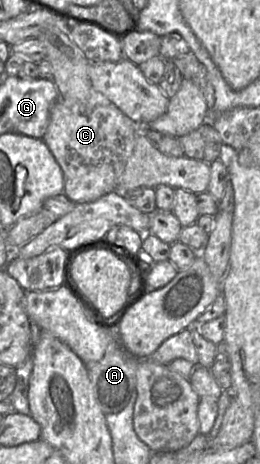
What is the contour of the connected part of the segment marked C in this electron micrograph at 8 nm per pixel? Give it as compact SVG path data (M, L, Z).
M68 26L47 27L38 39L43 43L46 59L53 67L53 82L59 95L51 108L43 141L61 167L64 193L72 202L87 203L110 192L127 192L139 187L156 188L159 185L182 188L194 194L207 191L210 164L186 156L172 157L162 154L144 135L145 126L137 125L104 95L93 89L88 74L89 61L68 34Z

